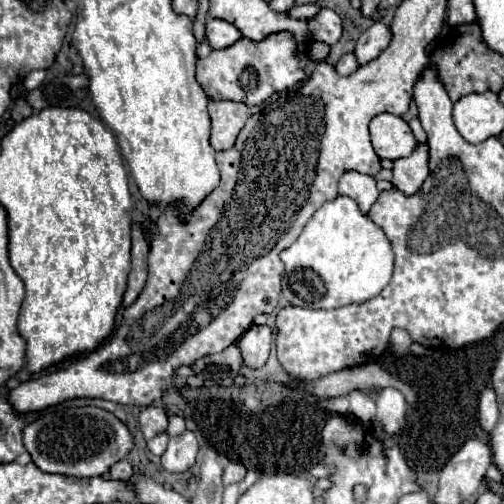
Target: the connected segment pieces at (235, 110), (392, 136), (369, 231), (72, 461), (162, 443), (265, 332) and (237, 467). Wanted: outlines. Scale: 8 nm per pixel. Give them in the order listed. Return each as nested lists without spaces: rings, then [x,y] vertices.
[[[211,101],[211,147],[215,151],[227,151],[233,147],[239,131],[249,119],[249,109],[243,103],[235,101]]]
[[[381,113],[369,123],[371,143],[379,159],[401,159],[409,157],[417,147],[417,141],[409,129],[409,125],[391,113]]]
[[[339,195],[323,203],[305,225],[299,239],[281,253],[285,263],[283,297],[297,307],[337,309],[375,297],[393,275],[391,241],[351,197]]]
[[[67,407],[49,411],[31,421],[23,429],[23,443],[33,463],[45,473],[95,477],[105,475],[113,463],[121,461],[131,451],[133,437],[109,411],[97,407]]]
[[[161,433],[161,435],[155,435],[153,439],[149,439],[147,447],[153,455],[161,455],[167,449],[167,441],[169,441],[169,437],[165,433]]]
[[[253,325],[247,329],[247,333],[237,341],[241,355],[243,355],[243,363],[249,369],[261,369],[267,363],[269,351],[271,351],[271,343],[273,343],[273,333],[271,327],[263,325]]]
[[[231,461],[227,467],[225,467],[225,473],[223,473],[223,483],[225,485],[231,485],[231,483],[237,483],[245,477],[247,469],[239,463],[239,461]]]

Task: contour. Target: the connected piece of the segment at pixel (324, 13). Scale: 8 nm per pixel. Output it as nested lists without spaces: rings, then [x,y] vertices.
[[[321,9],[313,19],[309,19],[309,29],[311,29],[315,41],[333,45],[341,37],[341,19],[335,11]]]

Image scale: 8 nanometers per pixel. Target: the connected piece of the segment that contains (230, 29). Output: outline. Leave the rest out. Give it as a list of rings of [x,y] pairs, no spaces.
[[[209,19],[207,23],[207,41],[213,49],[225,49],[235,45],[241,39],[239,29],[223,19]]]

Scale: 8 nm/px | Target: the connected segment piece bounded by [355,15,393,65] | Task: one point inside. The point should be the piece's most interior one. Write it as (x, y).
(376, 39)

